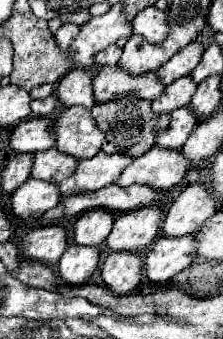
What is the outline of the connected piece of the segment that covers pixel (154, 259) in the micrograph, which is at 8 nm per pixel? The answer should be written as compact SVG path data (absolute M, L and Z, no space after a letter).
M193 235L179 239L157 239L151 253L145 259L145 273L153 283L165 283L179 271L189 267L197 257L197 245Z

